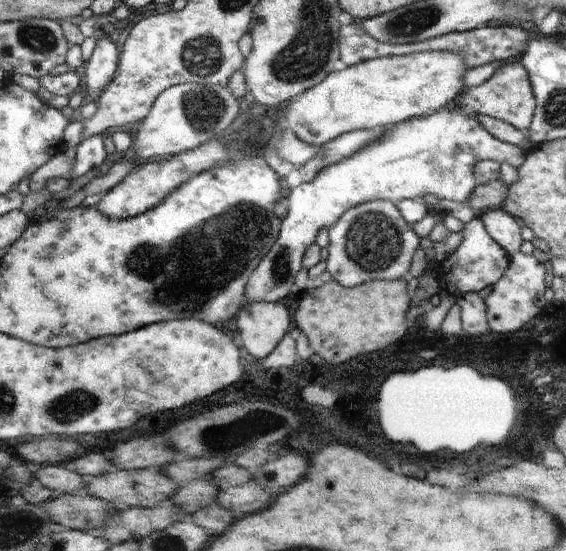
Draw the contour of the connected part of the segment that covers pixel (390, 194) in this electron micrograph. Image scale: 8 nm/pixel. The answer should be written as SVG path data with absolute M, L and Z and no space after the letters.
M455 105L393 125L381 141L371 143L358 154L327 165L311 182L292 189L286 198L288 213L282 219L278 240L246 284L249 302L286 302L297 295L295 275L303 267L302 259L307 248L315 243L319 230L334 227L351 207L374 200L397 204L401 199L419 199L427 194L432 194L435 199L467 202L477 190L473 172L477 162L509 163L518 169L526 162L525 155L525 149L491 136L471 113Z

